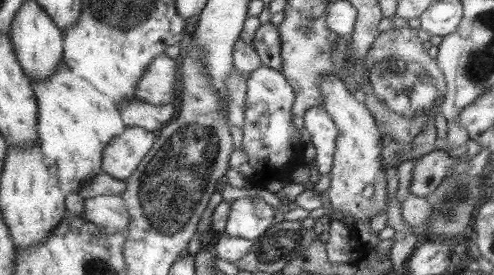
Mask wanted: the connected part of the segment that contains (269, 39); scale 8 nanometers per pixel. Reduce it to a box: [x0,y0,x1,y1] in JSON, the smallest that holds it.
[250,23,281,70]

